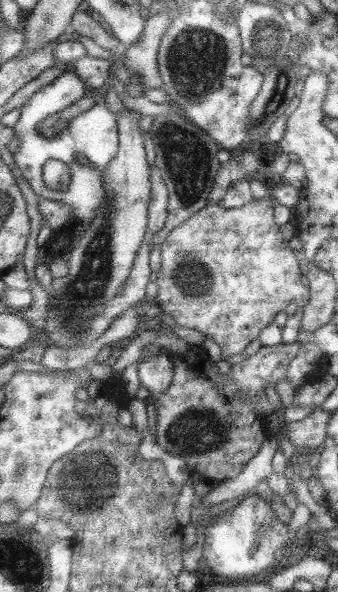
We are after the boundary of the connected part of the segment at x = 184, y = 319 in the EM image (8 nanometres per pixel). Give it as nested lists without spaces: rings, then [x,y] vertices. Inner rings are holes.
[[[251,200],[234,209],[218,204],[205,205],[175,226],[159,245],[159,270],[154,276],[158,308],[169,314],[177,326],[197,330],[215,342],[221,348],[221,360],[247,351],[259,332],[273,322],[277,312],[289,304],[301,307],[307,302],[308,288],[299,281],[301,274],[297,259],[274,224],[274,205],[270,200]]]

